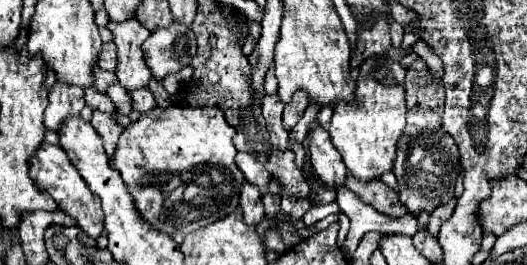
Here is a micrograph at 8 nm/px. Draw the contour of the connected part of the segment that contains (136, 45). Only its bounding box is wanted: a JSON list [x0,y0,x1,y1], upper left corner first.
[109,20,153,92]

